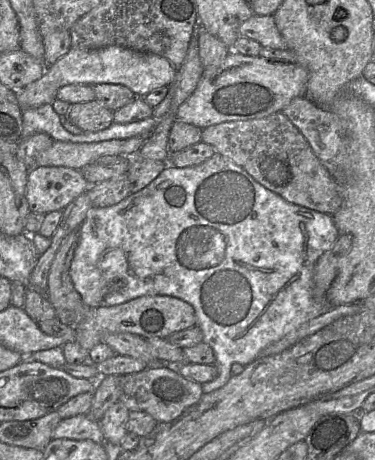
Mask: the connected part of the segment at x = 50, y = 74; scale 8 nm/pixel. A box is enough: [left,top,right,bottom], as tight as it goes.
[16,46,177,110]

